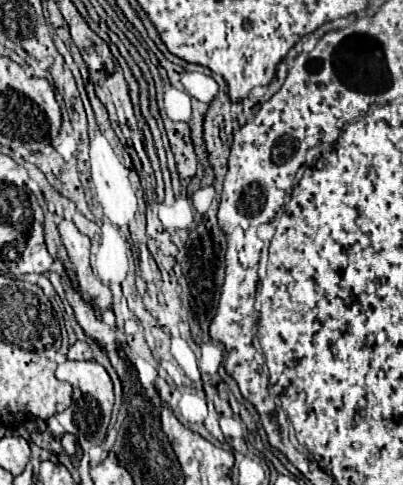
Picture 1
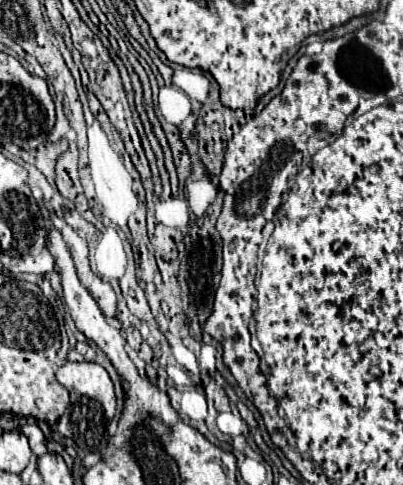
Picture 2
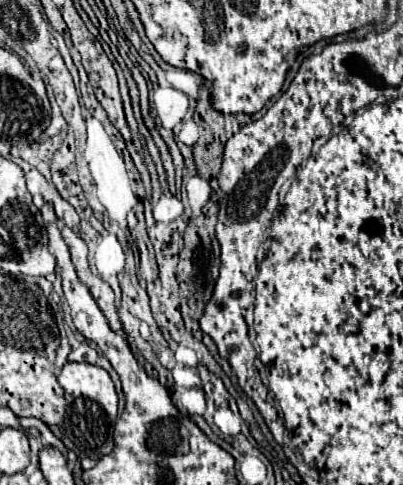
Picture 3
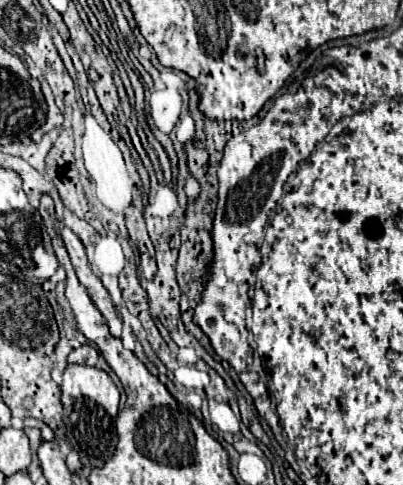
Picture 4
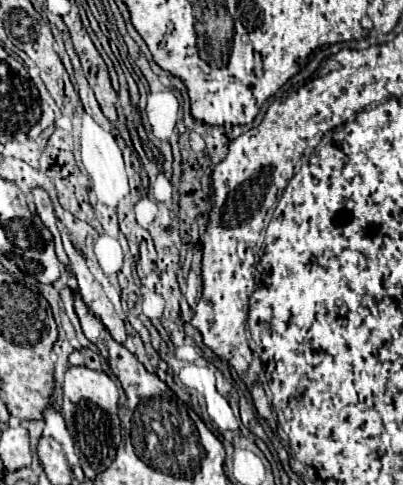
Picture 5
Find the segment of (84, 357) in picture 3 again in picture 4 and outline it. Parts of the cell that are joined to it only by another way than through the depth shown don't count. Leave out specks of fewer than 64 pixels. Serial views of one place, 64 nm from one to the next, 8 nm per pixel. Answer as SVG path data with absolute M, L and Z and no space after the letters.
M80 346L72 350L68 356L70 364L92 364L94 366L96 360L98 360L98 352L92 346Z

